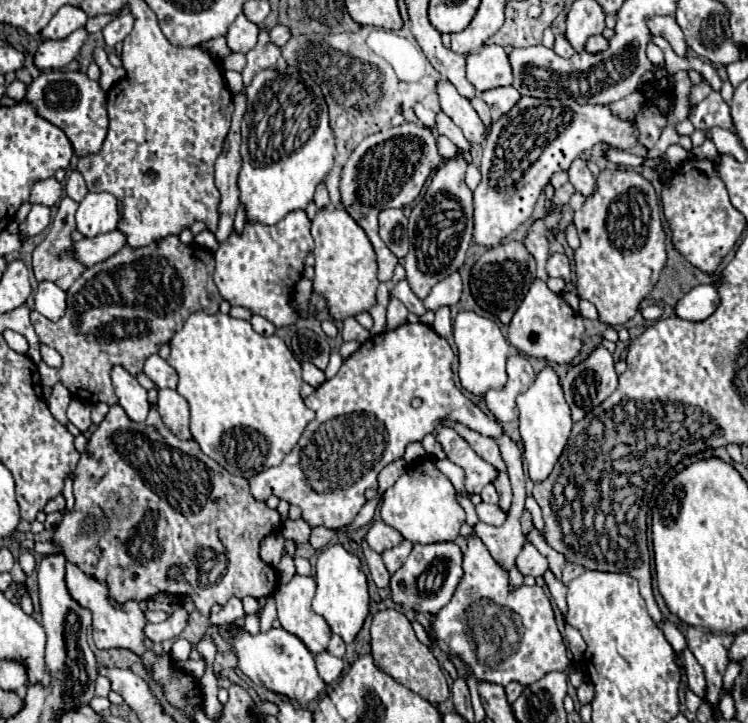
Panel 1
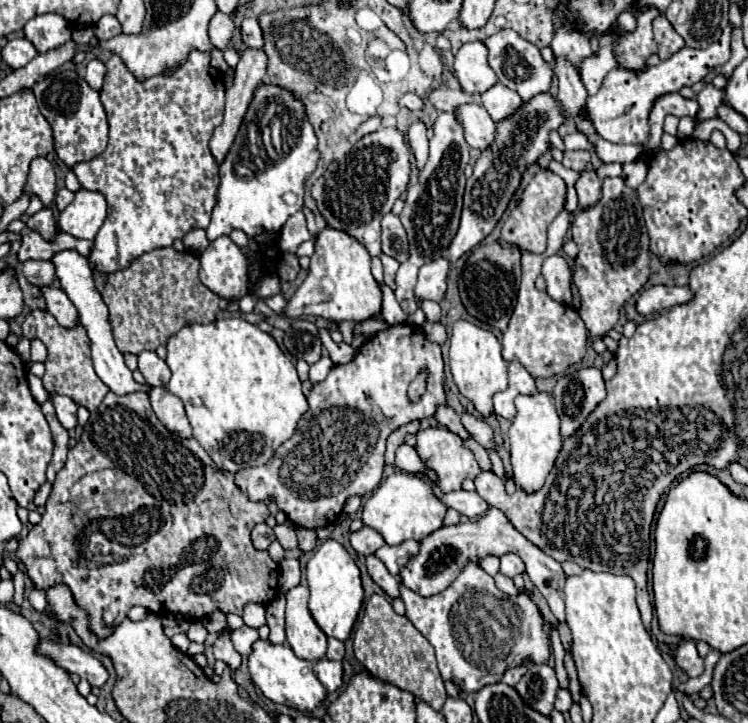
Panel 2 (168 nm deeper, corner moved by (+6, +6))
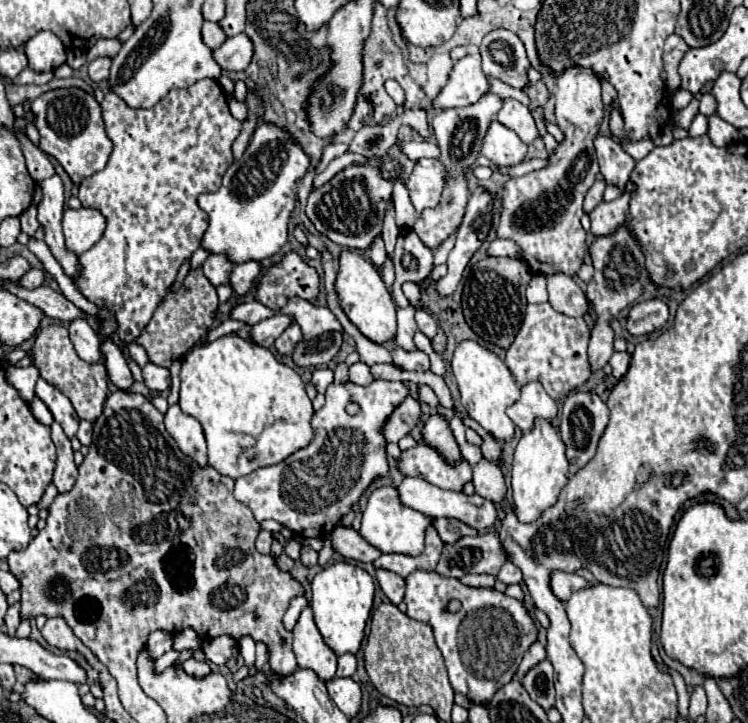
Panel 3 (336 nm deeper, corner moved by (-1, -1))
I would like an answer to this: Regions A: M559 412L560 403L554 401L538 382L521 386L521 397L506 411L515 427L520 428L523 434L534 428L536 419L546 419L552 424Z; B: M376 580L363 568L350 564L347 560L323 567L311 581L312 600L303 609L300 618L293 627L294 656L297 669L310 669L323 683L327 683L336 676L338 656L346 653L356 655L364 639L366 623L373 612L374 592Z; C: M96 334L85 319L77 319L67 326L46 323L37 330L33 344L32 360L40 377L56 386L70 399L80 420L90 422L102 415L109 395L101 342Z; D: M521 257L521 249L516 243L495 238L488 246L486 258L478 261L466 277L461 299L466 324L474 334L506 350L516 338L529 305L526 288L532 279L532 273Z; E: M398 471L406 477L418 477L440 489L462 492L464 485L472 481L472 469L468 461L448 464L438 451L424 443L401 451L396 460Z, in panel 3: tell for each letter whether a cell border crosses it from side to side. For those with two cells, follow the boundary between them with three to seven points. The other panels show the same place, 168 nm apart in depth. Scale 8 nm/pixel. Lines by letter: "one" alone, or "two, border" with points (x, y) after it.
A: one
B: two, border (308, 606), (311, 608), (313, 620), (323, 641), (337, 656)
C: two, border (67, 326), (68, 337), (75, 352), (87, 362), (102, 362)
D: two, border (487, 256), (509, 256), (520, 259)
E: one

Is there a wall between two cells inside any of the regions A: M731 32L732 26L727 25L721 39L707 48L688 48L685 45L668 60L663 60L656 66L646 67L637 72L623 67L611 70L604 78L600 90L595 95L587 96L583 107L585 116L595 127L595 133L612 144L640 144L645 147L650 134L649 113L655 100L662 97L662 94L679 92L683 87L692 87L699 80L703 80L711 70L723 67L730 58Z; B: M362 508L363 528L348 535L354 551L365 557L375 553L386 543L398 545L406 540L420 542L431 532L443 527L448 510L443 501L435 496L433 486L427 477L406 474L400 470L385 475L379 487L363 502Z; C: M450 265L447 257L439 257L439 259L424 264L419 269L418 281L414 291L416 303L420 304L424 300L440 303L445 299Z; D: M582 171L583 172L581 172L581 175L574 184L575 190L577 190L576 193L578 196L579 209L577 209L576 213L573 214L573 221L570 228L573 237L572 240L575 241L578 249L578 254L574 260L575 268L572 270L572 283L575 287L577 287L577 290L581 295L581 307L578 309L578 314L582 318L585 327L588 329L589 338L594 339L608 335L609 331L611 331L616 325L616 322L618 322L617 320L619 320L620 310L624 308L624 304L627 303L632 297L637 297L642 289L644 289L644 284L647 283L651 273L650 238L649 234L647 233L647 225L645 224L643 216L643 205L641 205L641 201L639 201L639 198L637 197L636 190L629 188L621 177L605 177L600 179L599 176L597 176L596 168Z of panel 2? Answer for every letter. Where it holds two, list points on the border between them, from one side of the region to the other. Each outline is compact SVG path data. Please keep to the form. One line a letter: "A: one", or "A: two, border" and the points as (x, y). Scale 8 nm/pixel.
A: one
B: two, border (364, 525), (366, 524), (374, 528), (385, 543)
C: one
D: two, border (602, 179), (598, 199), (591, 205), (579, 209)

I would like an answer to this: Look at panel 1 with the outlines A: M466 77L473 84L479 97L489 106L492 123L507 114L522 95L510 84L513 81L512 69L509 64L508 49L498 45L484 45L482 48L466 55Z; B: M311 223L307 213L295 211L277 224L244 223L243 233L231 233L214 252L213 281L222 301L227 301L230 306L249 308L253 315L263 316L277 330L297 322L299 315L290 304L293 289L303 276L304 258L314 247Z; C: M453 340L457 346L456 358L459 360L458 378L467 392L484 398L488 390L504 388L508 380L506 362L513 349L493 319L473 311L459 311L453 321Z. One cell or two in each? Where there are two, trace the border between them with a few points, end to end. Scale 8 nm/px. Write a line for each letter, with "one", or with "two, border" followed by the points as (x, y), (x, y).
A: two, border (509, 86), (491, 87), (479, 94)
B: one
C: one

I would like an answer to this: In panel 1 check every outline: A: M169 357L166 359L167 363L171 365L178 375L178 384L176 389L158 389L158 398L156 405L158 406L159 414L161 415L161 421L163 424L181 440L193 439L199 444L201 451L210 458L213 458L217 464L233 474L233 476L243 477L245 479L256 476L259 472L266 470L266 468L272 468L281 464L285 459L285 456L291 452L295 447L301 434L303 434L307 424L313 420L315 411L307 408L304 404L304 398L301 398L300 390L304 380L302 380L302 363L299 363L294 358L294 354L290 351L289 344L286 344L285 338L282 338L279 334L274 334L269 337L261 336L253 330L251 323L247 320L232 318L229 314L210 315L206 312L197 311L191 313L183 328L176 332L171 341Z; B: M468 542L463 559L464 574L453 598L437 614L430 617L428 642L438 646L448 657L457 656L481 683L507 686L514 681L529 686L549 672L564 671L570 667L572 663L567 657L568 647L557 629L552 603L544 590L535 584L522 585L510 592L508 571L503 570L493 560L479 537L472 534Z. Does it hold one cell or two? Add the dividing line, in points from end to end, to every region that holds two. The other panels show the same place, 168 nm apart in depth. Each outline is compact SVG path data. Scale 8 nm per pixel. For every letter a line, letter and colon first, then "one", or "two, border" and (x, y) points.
A: two, border (176, 389), (188, 403), (189, 430), (192, 438)
B: one

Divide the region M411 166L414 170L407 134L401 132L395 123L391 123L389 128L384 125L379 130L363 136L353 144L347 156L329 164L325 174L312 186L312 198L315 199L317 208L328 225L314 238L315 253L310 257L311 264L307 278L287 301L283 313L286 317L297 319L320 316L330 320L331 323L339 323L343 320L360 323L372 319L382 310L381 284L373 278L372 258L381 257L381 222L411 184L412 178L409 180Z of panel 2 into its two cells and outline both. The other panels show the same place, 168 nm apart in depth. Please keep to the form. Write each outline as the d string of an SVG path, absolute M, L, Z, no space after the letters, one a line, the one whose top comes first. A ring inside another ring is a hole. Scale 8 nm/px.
M395 123L389 128L384 125L357 140L347 156L329 164L325 174L313 184L312 198L329 226L359 240L372 258L381 257L381 222L411 184L411 166L414 170L407 134Z
M329 225L316 234L314 243L315 253L310 257L307 278L287 301L283 314L293 319L320 316L331 323L372 319L382 310L382 291L381 284L373 278L372 257L365 246L347 232Z

